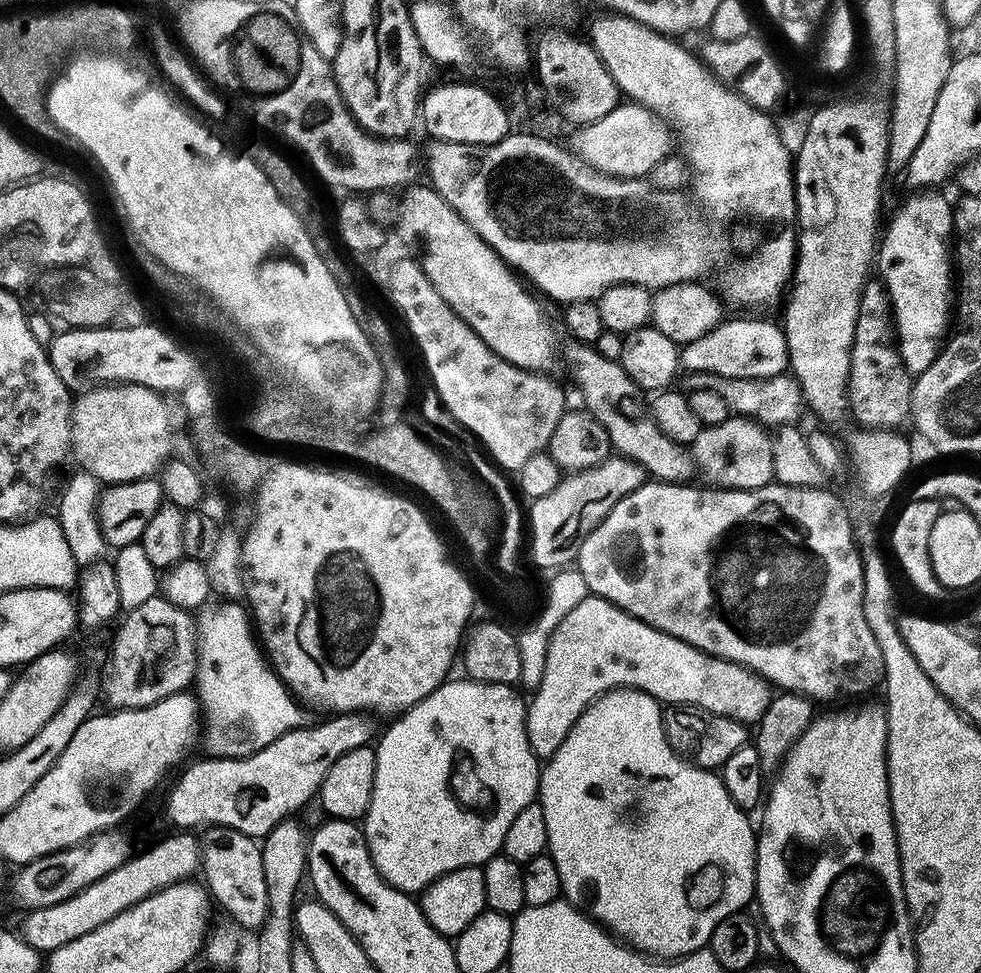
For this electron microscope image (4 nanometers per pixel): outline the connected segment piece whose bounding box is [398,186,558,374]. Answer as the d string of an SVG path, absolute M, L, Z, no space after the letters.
M409 187L403 193L405 196L399 197L398 232L404 235L406 243L416 247L415 255L418 257L420 269L426 274L426 278L430 278L434 290L442 294L446 303L472 327L474 334L478 334L482 342L486 342L486 346L490 346L494 354L514 366L525 368L528 372L552 374L556 368L556 360L558 364L558 340L556 344L556 336L552 333L543 310L528 294L529 289L522 283L521 277L439 196L435 188L420 187Z

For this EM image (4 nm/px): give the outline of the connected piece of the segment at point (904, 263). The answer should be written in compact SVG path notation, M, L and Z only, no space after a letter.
M917 191L913 200L906 201L893 214L889 224L887 221L878 244L878 276L883 280L892 300L900 357L913 374L925 372L935 362L936 353L942 347L939 336L949 331L950 317L954 312L954 252L950 247L954 240L954 208L951 203L948 205L946 197L936 192L939 191Z

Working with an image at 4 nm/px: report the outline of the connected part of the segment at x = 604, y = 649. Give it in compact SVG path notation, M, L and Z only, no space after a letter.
M589 594L578 603L574 610L570 611L570 614L566 614L560 626L553 630L541 684L531 693L532 701L530 699L527 701L526 734L532 753L537 758L554 755L582 713L603 692L610 692L614 688L637 688L650 694L655 700L659 700L661 705L689 704L692 707L689 709L713 712L719 716L740 720L749 726L757 723L770 701L768 681L760 679L748 668L717 656L711 656L709 652L682 642L682 638L674 638L634 618L630 613L623 612L609 600Z

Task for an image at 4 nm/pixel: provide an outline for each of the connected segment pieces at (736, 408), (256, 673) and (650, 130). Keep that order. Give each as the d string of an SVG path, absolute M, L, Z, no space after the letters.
M691 372L685 375L683 387L687 391L712 390L721 395L737 416L757 420L765 426L796 426L801 422L800 415L806 412L804 395L795 376L785 374L774 378L725 378L721 375Z
M238 602L221 603L212 618L200 618L198 622L199 664L194 688L209 724L209 757L250 757L270 746L283 732L305 727L308 722L305 712L296 708L297 701L265 658L249 615L242 607Z
M622 102L598 122L579 127L573 138L575 155L592 171L620 179L643 179L672 147L672 134L666 123L648 108L635 102Z

